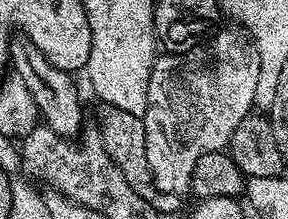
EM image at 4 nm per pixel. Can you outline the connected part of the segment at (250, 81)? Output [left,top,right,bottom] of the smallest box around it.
[141,28,262,197]

